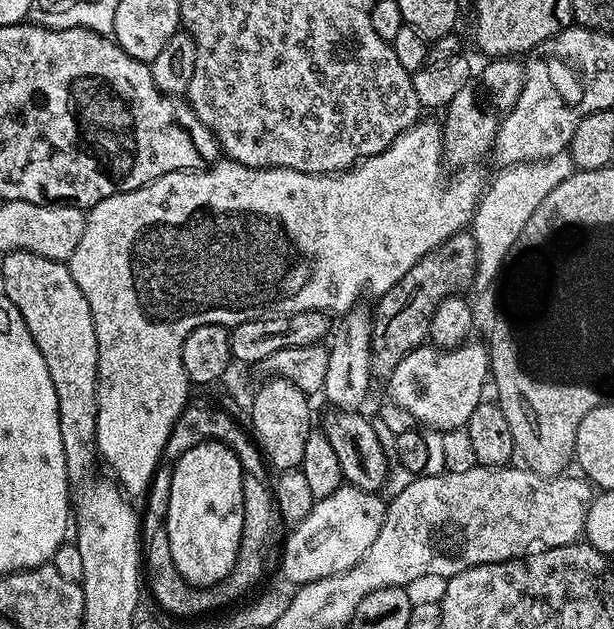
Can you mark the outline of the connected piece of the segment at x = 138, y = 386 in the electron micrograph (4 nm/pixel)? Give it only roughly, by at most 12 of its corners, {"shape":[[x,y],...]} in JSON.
{"shape":[[417,121],[331,175],[225,158],[98,201],[66,261],[129,496],[198,325],[347,313],[471,224]]}

